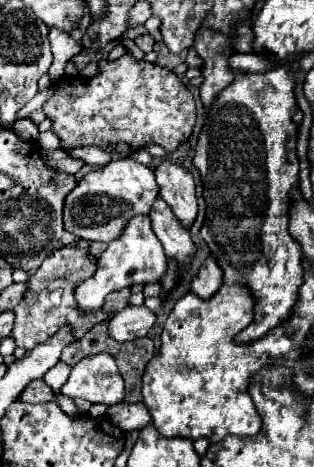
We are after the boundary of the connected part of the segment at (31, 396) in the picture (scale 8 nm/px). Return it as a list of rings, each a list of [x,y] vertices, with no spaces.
[[[39,379],[39,381],[31,381],[31,385],[27,385],[27,389],[23,389],[19,399],[27,401],[27,403],[45,403],[45,401],[55,399],[55,393],[51,391],[51,387],[47,387],[47,383],[43,379]]]

